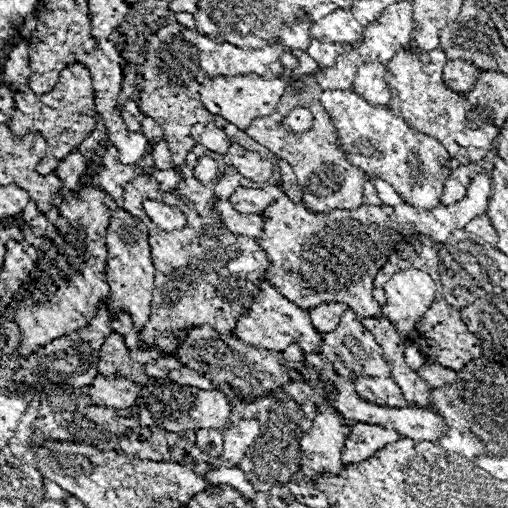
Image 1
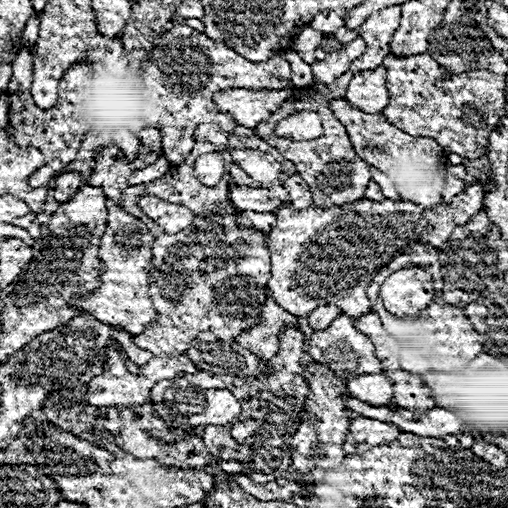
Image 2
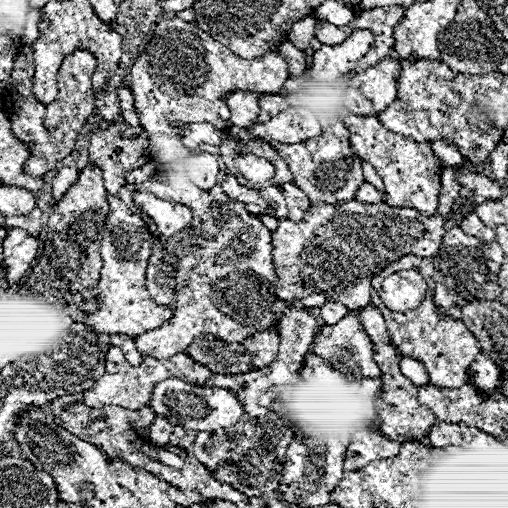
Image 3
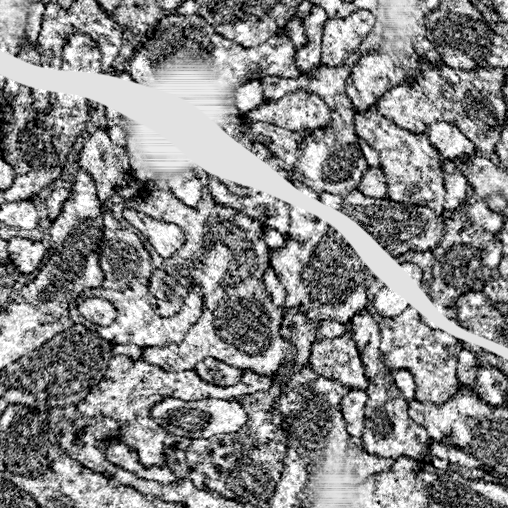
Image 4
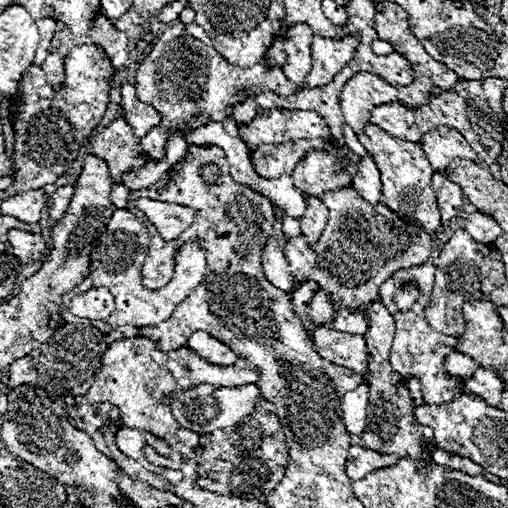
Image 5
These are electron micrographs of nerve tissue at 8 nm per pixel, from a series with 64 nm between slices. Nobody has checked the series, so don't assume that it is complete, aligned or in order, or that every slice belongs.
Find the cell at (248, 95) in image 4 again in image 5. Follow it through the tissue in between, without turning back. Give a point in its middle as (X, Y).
(247, 112)

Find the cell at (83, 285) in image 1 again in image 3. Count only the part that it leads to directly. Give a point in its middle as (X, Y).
(71, 258)

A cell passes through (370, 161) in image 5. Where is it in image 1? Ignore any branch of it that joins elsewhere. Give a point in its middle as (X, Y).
(371, 197)

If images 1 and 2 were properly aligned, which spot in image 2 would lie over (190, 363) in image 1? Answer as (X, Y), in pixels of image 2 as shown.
(194, 364)

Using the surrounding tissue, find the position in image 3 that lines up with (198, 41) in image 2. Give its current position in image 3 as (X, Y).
(190, 35)

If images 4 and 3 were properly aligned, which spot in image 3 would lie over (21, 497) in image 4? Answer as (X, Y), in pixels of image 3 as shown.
(41, 479)

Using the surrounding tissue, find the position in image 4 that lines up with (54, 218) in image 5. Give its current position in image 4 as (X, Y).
(51, 222)

